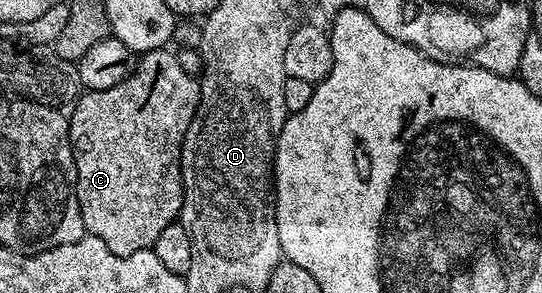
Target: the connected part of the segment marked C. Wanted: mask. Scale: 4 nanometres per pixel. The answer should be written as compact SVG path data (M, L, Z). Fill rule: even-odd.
M166 47L155 48L151 52L144 52L136 59L135 69L125 78L125 82L117 82L117 86L109 86L109 90L97 90L96 92L84 91L78 102L75 103L73 118L71 119L71 149L75 159L75 169L77 170L77 198L79 199L79 209L83 219L83 231L88 236L101 238L105 246L118 256L128 256L154 249L157 238L161 235L161 230L165 226L176 223L179 219L179 211L183 205L183 174L179 171L179 155L185 142L185 134L189 130L189 122L193 122L195 111L199 105L199 85L200 81L196 77L185 74L181 70L181 62L174 51Z

